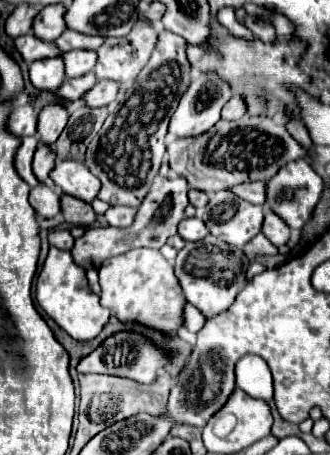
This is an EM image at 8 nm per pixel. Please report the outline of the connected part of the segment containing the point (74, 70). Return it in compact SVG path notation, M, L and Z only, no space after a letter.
M70 51L70 53L62 55L62 61L64 61L66 79L82 77L92 71L94 61L96 61L96 53L94 51Z

